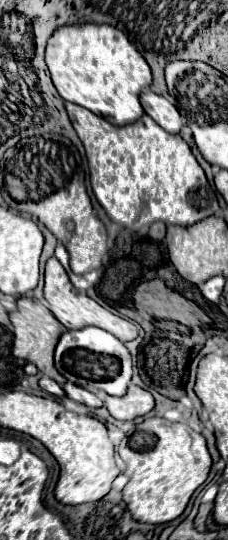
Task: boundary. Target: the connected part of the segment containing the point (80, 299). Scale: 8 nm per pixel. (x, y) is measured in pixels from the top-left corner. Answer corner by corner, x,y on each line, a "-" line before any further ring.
49,258
47,266
45,266
45,298
49,302
49,310
69,330
79,330
79,328
85,328
85,326
97,326
97,328
103,328
103,330
111,332
121,342
131,342
131,340
137,338
137,324
131,322
131,320
127,320
127,318
121,318
119,314
109,312
107,308
103,308
101,304
97,304
95,300
91,300
85,292
79,292
71,284
65,268
61,266
61,262
57,258

